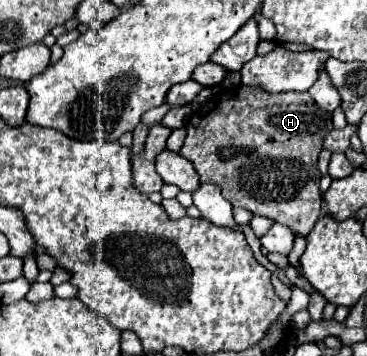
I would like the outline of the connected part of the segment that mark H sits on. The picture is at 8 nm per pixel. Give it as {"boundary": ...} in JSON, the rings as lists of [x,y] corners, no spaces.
{"boundary":[[[237,87],[233,93],[223,93],[215,99],[213,109],[209,113],[193,115],[187,119],[187,129],[197,129],[195,135],[187,135],[181,155],[195,165],[201,183],[215,183],[221,187],[223,197],[233,207],[243,207],[253,211],[255,215],[263,215],[275,219],[281,225],[293,229],[295,235],[307,235],[321,213],[321,193],[317,171],[317,157],[323,149],[323,137],[333,129],[331,115],[321,111],[313,103],[309,93],[263,93],[255,87]]]}

